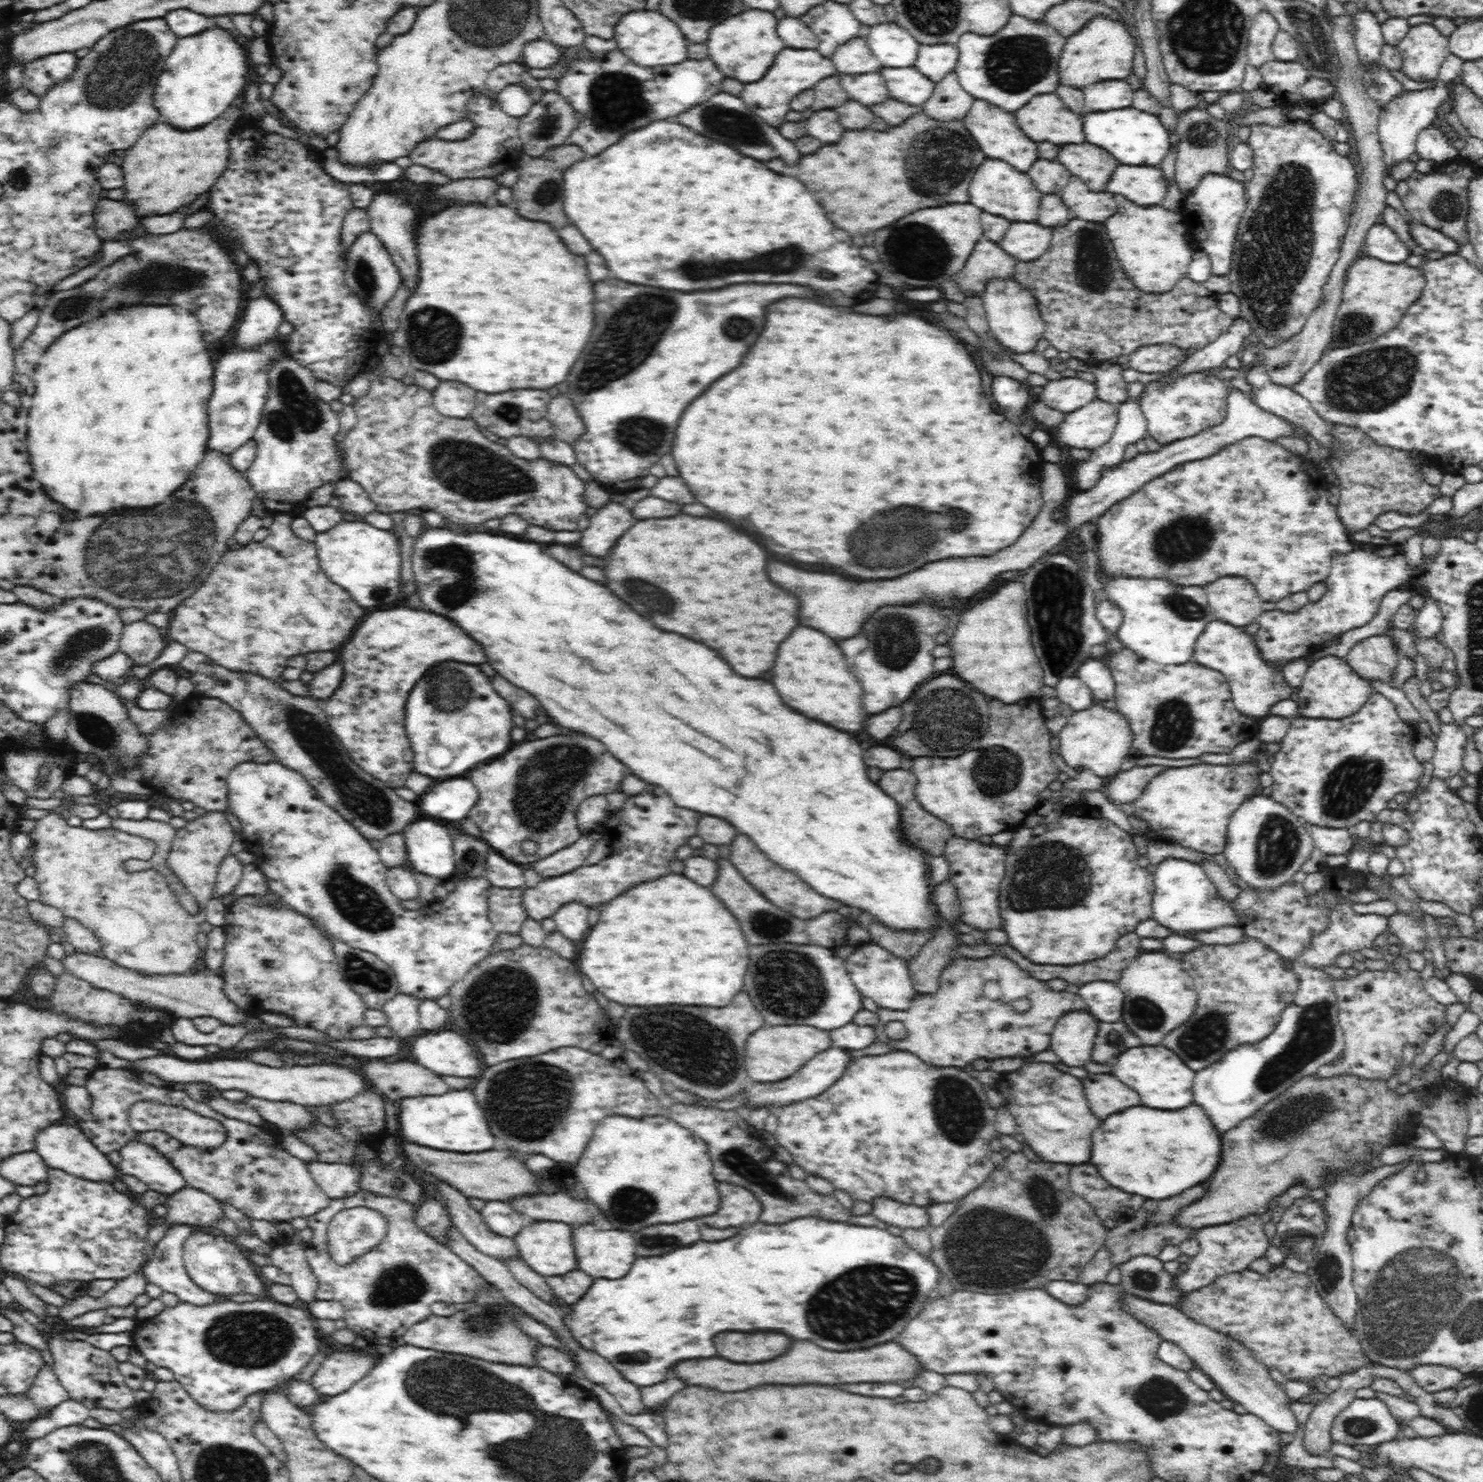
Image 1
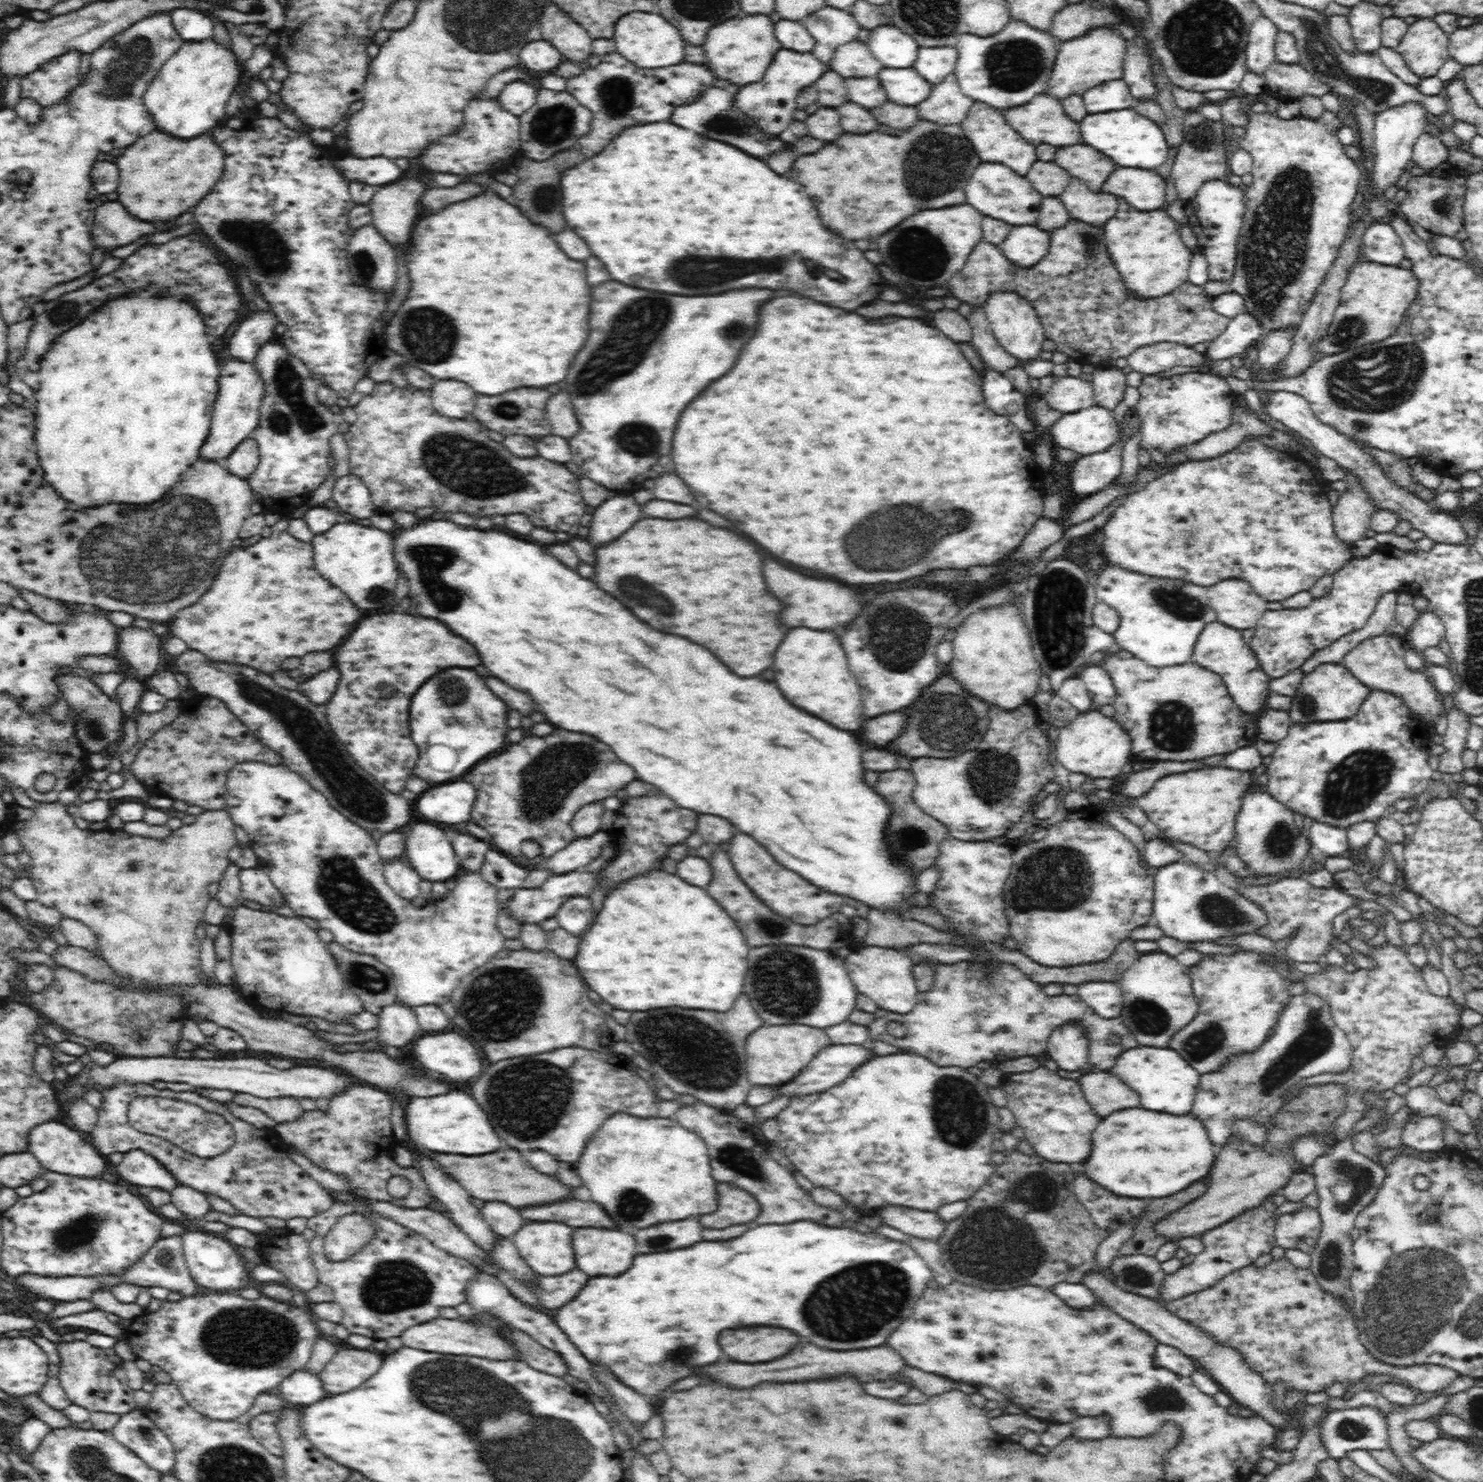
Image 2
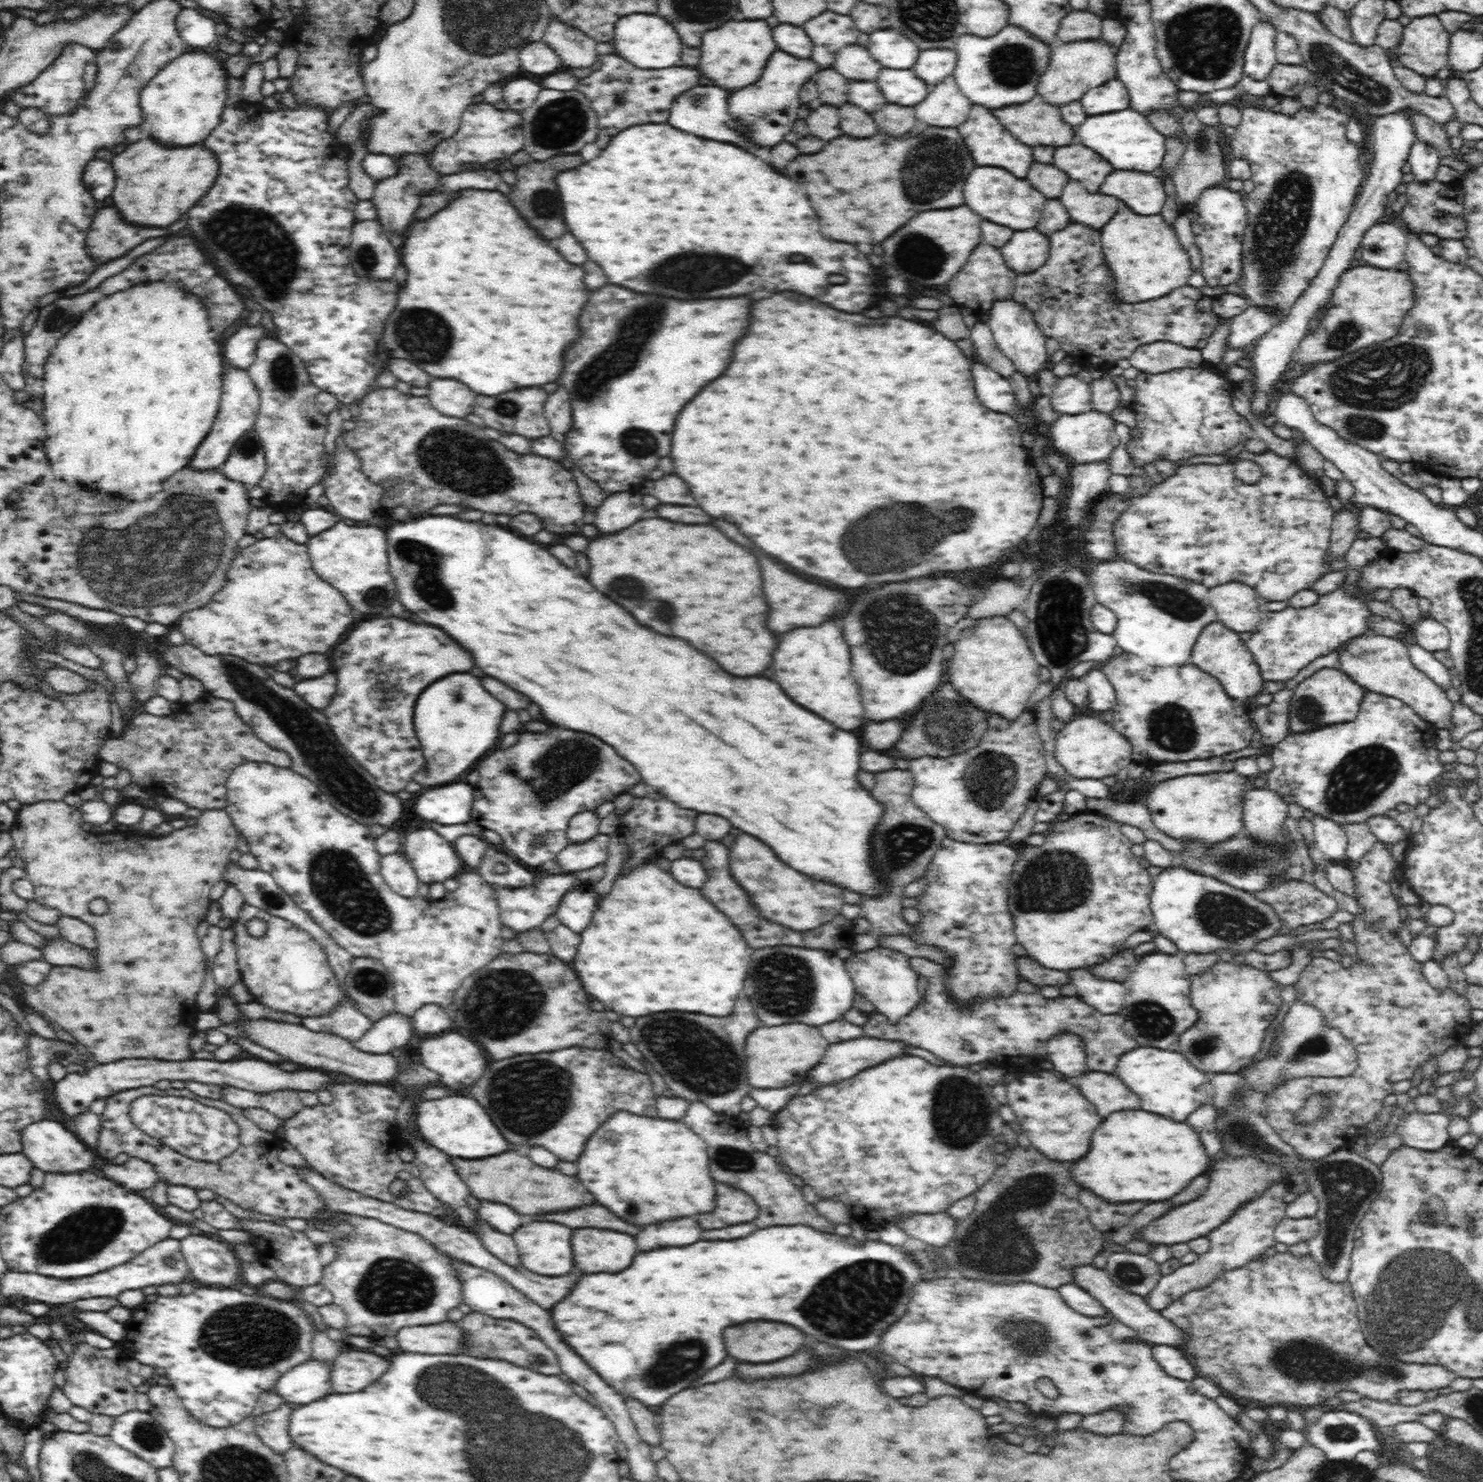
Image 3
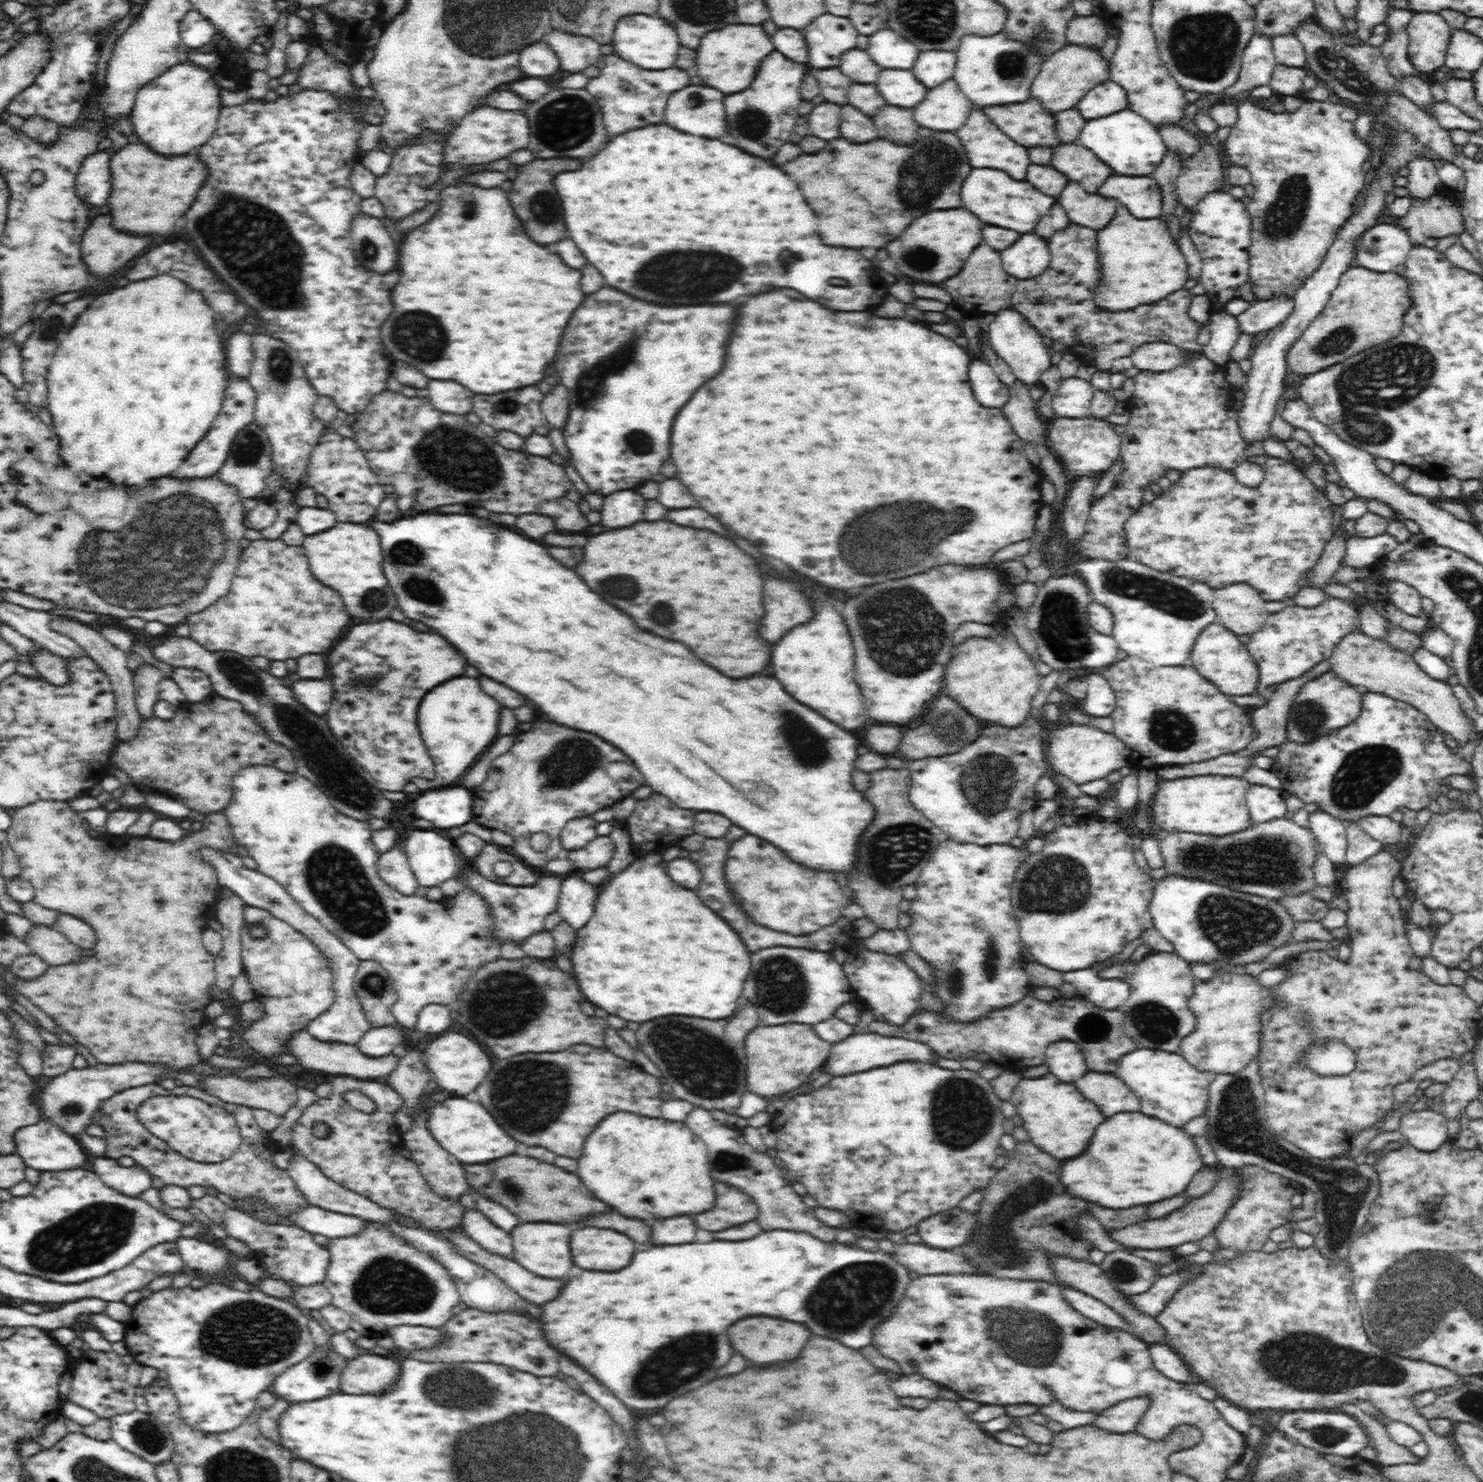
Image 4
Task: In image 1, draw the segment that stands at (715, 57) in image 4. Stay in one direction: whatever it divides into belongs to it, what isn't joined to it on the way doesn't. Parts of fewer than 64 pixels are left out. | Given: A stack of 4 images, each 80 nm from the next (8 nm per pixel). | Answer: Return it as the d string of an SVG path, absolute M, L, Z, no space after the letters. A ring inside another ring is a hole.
M746 9L710 30L710 38L706 42L708 54L724 76L736 78L740 82L756 82L772 64L774 54L784 48L782 40L776 36L776 26L773 11Z

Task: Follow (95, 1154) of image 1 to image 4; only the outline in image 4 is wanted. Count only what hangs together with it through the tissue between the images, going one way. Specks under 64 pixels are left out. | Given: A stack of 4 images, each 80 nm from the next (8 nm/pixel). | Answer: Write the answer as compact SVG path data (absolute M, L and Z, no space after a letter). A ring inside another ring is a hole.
M40 1120L38 1124L20 1128L16 1132L14 1142L16 1142L14 1154L22 1158L22 1162L26 1163L27 1167L34 1168L34 1170L39 1170L42 1173L44 1171L58 1172L84 1168L86 1162L88 1162L83 1146L77 1140L74 1140L70 1134L62 1132L58 1126L54 1126L48 1120Z

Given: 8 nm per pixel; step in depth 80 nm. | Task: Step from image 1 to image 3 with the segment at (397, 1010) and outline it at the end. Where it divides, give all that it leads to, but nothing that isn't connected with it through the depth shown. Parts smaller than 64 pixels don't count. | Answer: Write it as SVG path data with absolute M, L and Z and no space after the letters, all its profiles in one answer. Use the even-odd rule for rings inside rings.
M392 1010L373 1023L362 1038L351 1044L354 1048L369 1053L390 1053L394 1048L400 1049L404 1044L412 1042L412 1036L417 1034L411 1019L403 1018Z

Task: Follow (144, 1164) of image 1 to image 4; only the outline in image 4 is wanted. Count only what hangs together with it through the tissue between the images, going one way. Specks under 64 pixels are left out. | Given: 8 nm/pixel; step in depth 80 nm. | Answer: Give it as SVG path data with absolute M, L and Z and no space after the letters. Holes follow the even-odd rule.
M106 1156L97 1157L93 1161L92 1170L103 1184L124 1196L138 1197L153 1184L151 1174L142 1166L136 1164L124 1167L117 1159Z

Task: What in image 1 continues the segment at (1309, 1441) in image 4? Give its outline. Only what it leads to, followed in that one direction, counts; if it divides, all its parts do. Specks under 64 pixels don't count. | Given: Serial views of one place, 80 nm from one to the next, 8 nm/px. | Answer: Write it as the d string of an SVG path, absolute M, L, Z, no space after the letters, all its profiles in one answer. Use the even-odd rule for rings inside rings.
M1356 1397L1350 1404L1338 1412L1331 1422L1330 1440L1340 1441L1344 1445L1366 1444L1366 1446L1380 1446L1389 1440L1396 1439L1400 1425L1396 1417L1392 1417L1392 1412L1388 1410L1388 1405L1378 1397L1358 1398Z

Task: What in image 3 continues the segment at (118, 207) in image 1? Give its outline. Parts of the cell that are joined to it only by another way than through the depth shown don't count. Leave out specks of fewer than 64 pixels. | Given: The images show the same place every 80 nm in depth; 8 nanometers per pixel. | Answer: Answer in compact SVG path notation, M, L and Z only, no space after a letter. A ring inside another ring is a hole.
M102 207L94 216L86 239L90 259L96 258L98 262L108 262L120 256L124 257L128 250L142 244L144 240L178 234L186 225L186 220L179 220L166 229L146 228L146 232L138 232L138 228L130 227L126 222L118 224L120 214L114 214L114 210L115 208Z

